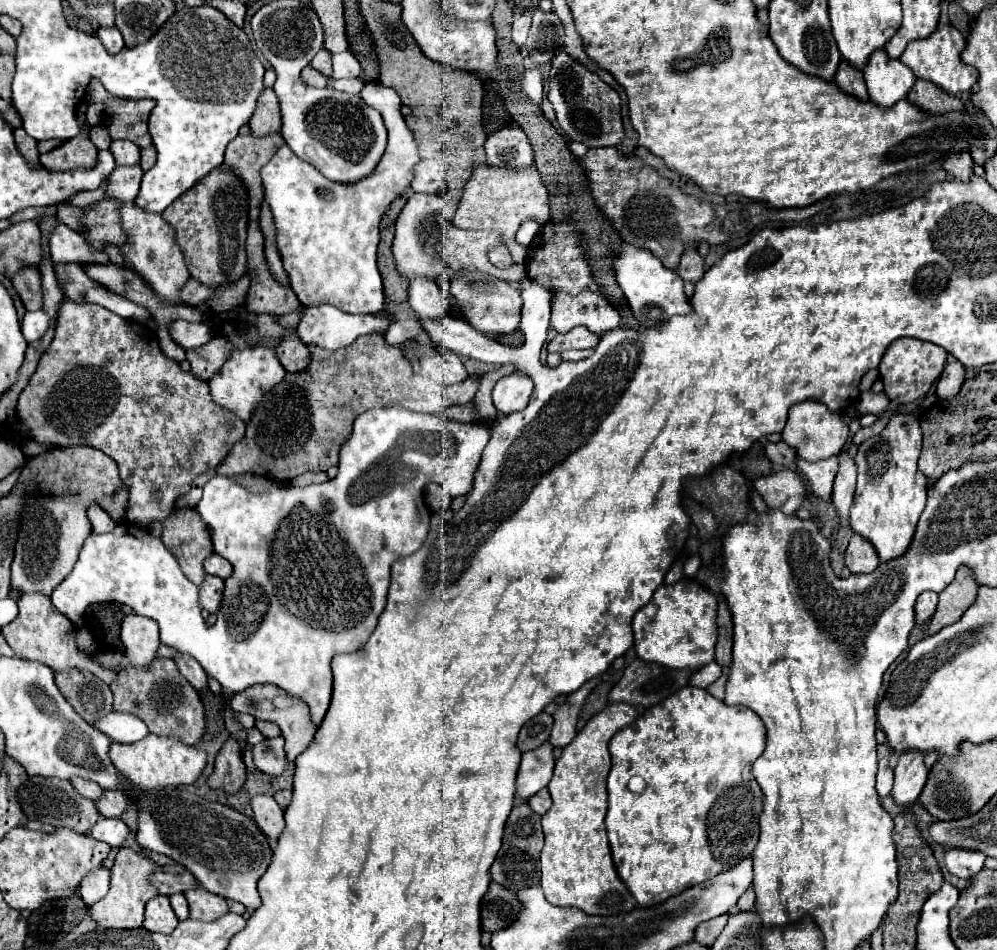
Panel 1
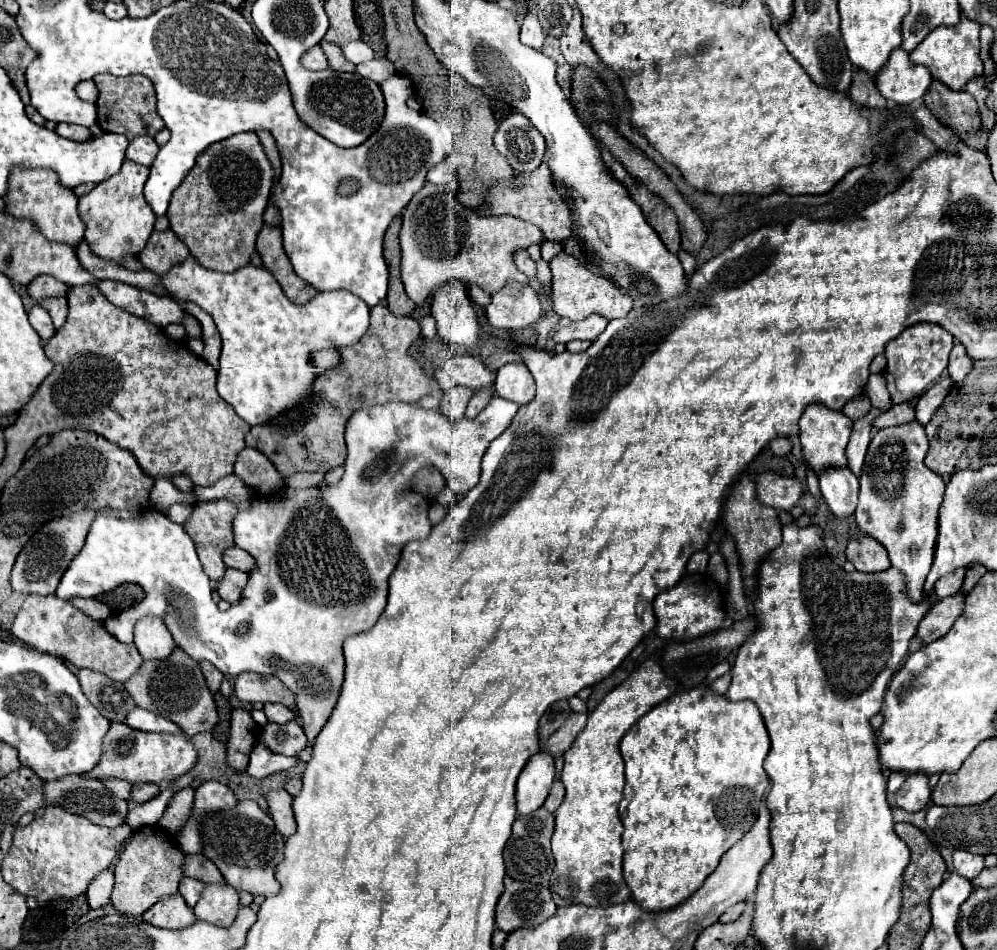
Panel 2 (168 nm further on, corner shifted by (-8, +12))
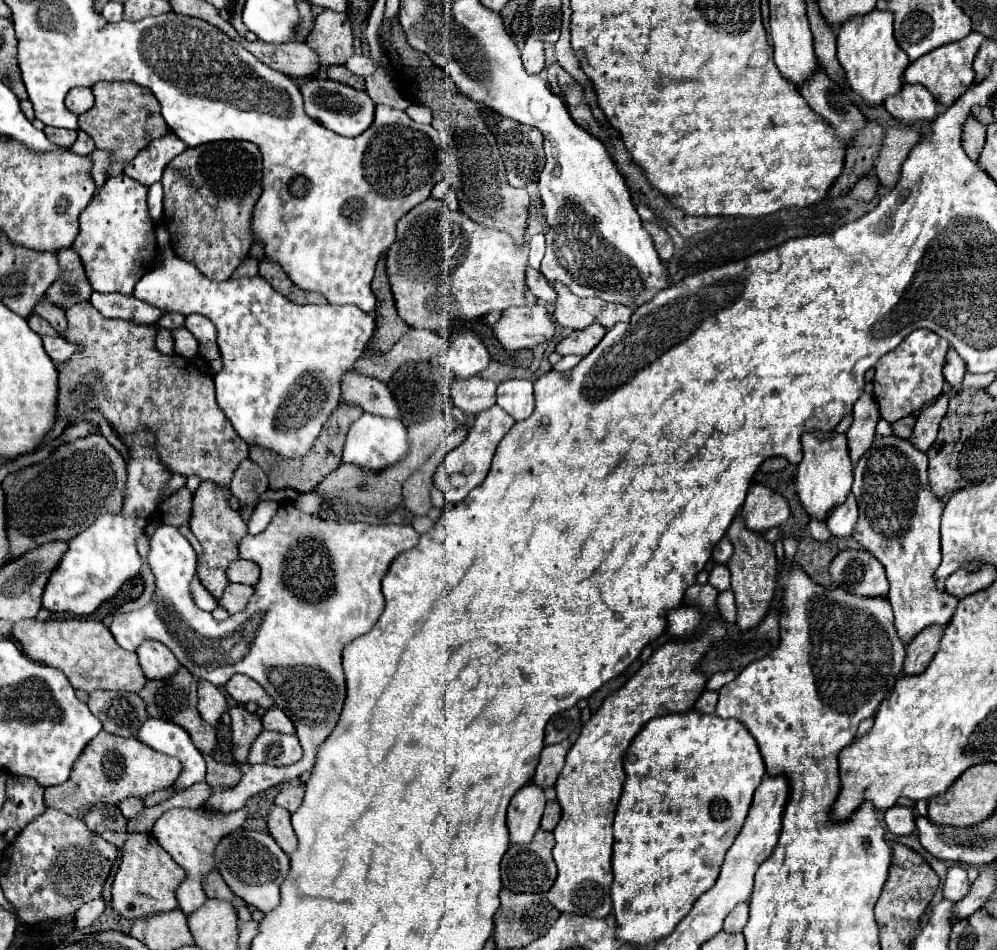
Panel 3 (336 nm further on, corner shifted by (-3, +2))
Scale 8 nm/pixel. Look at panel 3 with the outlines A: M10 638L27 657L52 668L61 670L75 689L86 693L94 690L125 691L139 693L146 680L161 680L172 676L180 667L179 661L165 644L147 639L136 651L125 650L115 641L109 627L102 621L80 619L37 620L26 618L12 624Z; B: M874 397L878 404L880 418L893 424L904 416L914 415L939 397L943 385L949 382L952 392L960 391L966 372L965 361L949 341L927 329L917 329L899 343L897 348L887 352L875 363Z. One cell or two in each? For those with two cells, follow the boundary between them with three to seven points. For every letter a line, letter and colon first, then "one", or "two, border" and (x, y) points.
A: two, border (136, 651), (138, 663), (147, 678)
B: two, border (950, 347), (945, 354), (941, 368), (944, 380)

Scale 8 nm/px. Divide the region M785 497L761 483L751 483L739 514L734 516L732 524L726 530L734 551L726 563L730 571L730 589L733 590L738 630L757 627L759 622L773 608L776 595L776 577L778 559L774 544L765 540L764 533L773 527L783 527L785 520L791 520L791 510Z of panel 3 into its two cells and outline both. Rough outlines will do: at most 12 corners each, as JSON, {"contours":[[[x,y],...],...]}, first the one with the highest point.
{"contours":[[[751,483],[742,504],[745,525],[765,533],[791,520],[785,497]],[[736,514],[726,530],[738,630],[773,608],[778,559]]]}

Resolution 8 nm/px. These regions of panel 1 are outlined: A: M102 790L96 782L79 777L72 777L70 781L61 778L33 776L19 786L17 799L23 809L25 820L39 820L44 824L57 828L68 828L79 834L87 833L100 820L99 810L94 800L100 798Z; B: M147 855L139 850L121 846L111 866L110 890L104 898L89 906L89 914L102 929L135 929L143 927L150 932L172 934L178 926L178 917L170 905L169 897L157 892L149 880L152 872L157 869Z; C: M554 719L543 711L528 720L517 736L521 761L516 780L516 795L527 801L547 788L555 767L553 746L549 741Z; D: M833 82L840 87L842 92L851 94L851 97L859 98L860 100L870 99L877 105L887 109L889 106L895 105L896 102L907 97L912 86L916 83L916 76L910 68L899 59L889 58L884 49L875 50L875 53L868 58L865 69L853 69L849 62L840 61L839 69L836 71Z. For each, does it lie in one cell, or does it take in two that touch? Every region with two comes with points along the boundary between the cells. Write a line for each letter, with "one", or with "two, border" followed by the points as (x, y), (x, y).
A: two, border (70, 781), (69, 783), (81, 795), (93, 800)
B: two, border (158, 892), (145, 904), (143, 926)
C: two, border (548, 741), (544, 741), (533, 749), (521, 753)
D: two, border (861, 71), (865, 85), (869, 98)

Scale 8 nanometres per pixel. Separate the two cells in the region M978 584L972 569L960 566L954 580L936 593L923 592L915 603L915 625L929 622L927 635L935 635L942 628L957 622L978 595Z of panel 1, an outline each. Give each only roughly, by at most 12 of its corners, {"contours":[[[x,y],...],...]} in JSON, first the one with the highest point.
{"contours":[[[960,566],[939,592],[927,635],[957,622],[978,595],[972,569]],[[927,591],[915,603],[915,625],[929,622],[939,593]]]}

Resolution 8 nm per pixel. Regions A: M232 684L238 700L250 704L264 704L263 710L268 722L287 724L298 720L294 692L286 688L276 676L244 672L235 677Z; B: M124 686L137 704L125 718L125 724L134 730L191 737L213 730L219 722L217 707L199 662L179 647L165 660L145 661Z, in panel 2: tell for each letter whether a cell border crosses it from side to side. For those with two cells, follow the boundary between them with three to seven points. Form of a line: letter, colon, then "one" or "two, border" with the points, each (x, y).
A: two, border (264, 704), (267, 702), (283, 703), (297, 715)
B: two, border (137, 707), (144, 707), (170, 719), (185, 734)

